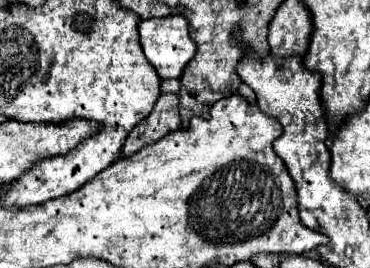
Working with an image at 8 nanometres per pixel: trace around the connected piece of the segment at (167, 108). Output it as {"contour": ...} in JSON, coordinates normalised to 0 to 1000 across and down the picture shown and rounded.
{"contour":[[[438,347],[411,407],[411,422],[378,451],[346,504],[346,534],[335,549],[341,578],[373,563],[373,541],[395,541],[395,519],[438,519],[443,504],[486,481],[486,422],[481,422],[481,354]]]}

